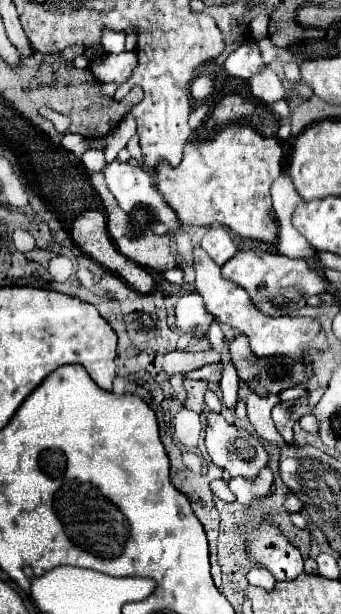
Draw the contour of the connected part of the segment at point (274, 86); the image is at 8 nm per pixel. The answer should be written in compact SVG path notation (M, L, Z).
M263 68L249 80L252 94L266 104L283 98L283 84L276 73Z

